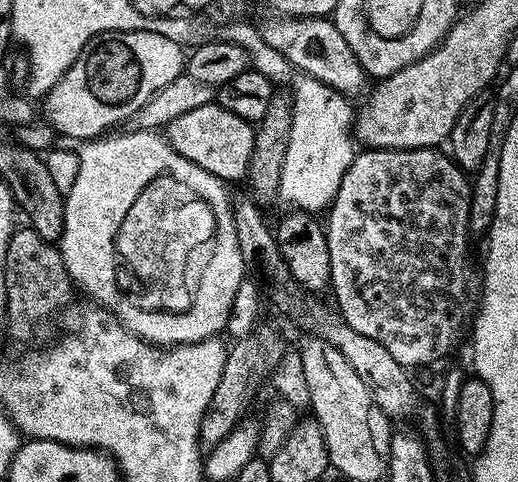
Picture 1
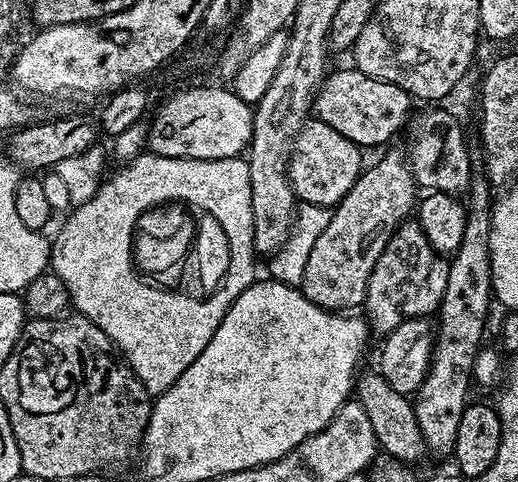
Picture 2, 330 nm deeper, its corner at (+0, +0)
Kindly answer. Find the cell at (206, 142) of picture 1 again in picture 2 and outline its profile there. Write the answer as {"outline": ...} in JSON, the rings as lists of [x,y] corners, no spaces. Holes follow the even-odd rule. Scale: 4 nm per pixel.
{"outline":[[[315,118],[309,119],[292,146],[292,157],[288,159],[288,181],[303,203],[331,209],[339,204],[359,178],[362,171],[360,155],[360,145],[350,142],[350,138],[342,138],[334,126]]]}

